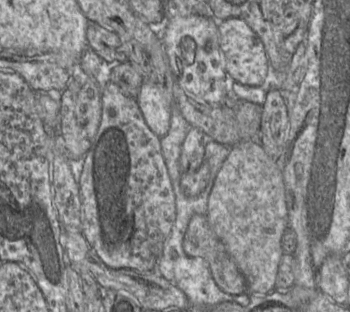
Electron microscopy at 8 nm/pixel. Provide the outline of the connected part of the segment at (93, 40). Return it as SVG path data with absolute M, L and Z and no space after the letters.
M89 21L86 29L88 46L109 64L128 61L118 35L96 22Z

